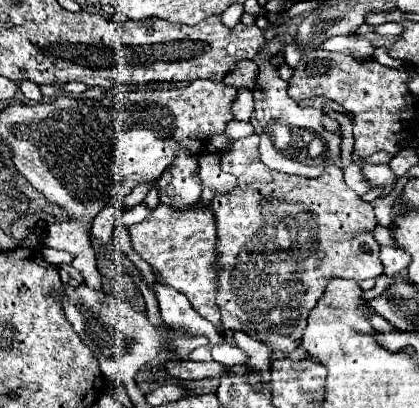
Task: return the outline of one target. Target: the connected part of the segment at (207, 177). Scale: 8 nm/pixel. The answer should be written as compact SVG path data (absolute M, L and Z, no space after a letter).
M202 155L198 157L200 173L202 173L202 199L210 201L218 191L230 191L234 187L234 177L230 173L224 173L218 167L220 155Z

